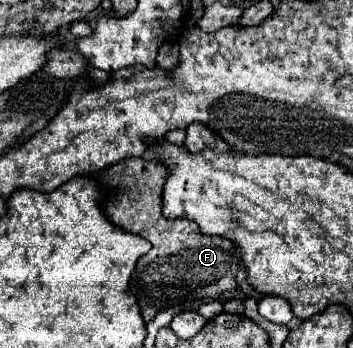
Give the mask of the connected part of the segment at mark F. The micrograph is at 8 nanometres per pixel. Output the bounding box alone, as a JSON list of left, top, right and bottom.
[100,157,236,323]

